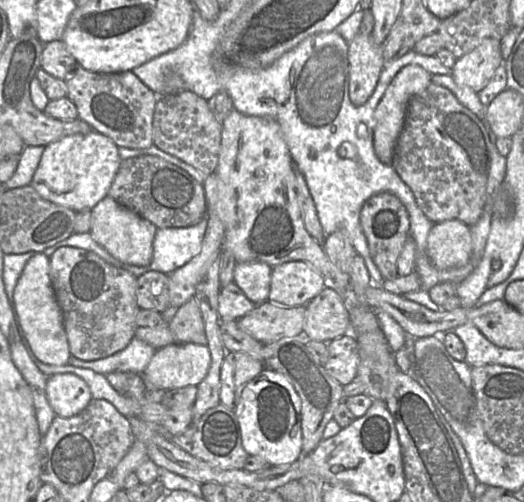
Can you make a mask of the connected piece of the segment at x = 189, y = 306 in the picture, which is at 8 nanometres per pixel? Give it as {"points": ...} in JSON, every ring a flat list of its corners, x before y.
{"points":[[193,297,178,308,169,329,175,343,207,345,204,321,198,301]]}

